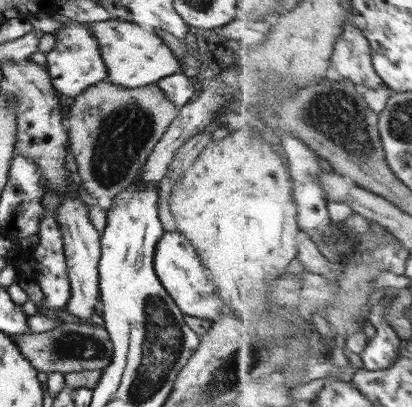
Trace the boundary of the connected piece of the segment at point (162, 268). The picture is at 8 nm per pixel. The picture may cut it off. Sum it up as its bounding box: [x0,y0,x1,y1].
[153,231,223,322]

